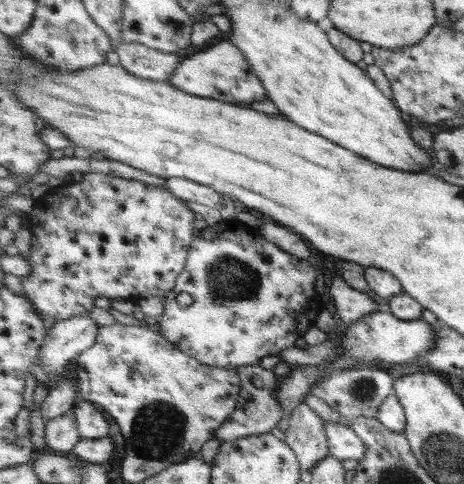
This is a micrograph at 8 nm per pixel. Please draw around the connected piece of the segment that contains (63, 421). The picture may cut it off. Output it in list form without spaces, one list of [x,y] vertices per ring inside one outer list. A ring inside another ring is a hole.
[[[73,408],[46,422],[47,444],[57,454],[74,450],[76,444],[82,439],[76,419],[77,415]]]

